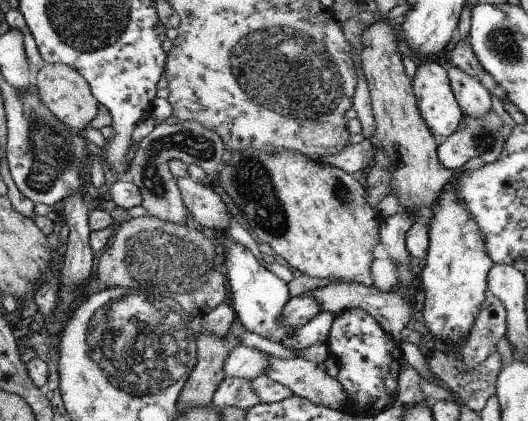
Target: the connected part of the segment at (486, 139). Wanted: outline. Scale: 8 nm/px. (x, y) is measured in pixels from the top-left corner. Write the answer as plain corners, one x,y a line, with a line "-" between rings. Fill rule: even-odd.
493,110
481,118
463,115
463,119
465,121
461,122
455,132
449,135
441,146
437,146
437,156
440,163
446,169
456,172
460,171
464,167
464,163
472,157
481,157
485,164
493,164
498,161
509,132
502,127
502,119

